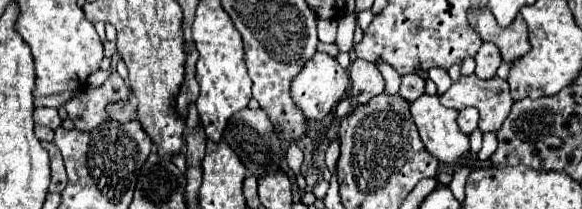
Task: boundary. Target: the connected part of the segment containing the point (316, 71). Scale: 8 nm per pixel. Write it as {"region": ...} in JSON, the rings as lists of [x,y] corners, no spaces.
{"region":[[[315,53],[303,69],[297,73],[297,77],[291,81],[291,99],[297,109],[301,109],[303,117],[307,121],[321,121],[345,95],[349,87],[349,75],[347,71],[327,53]]]}

